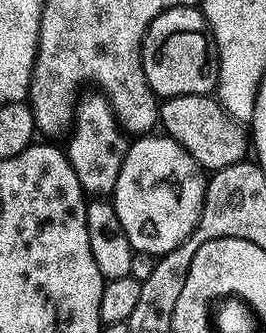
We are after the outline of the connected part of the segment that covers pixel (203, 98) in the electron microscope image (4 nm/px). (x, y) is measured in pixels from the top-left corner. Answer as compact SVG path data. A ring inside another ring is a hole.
M206 93L177 95L160 100L159 125L166 136L174 139L207 171L229 167L244 160L249 153L249 137L244 128L223 110L214 96Z

